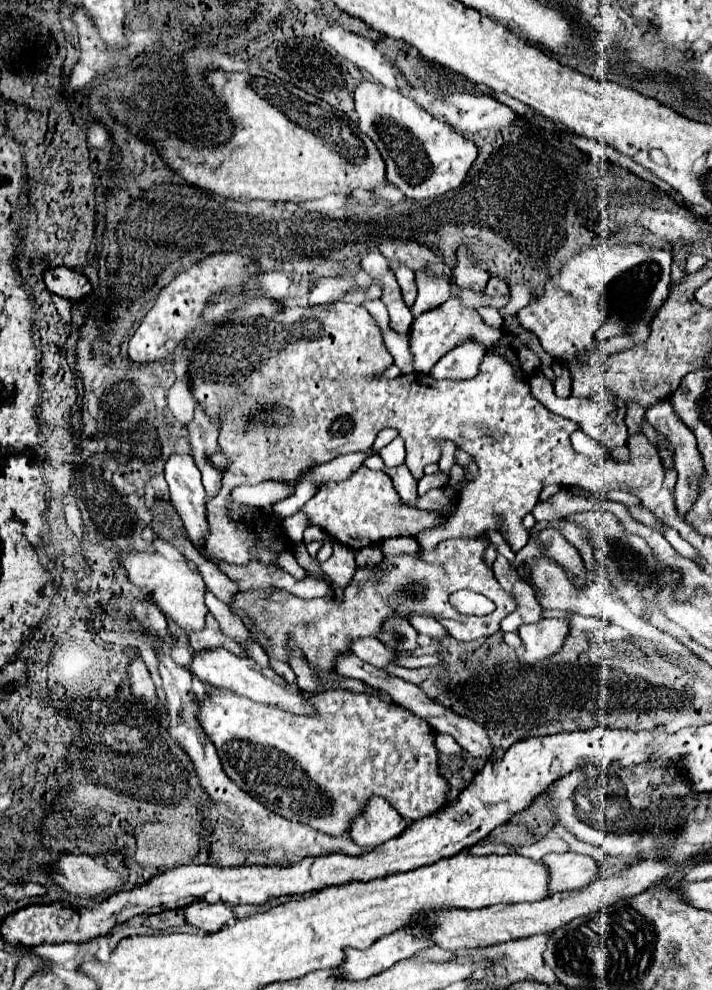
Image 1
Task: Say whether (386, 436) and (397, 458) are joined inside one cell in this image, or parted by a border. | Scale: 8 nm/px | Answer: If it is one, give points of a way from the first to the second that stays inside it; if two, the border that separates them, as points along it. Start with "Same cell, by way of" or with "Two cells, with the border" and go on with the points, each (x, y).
Two cells, with the border (378, 453), (398, 436)

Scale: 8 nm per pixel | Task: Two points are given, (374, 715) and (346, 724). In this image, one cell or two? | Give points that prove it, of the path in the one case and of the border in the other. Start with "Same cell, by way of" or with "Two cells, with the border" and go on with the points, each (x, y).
Same cell, by way of (363, 730)

